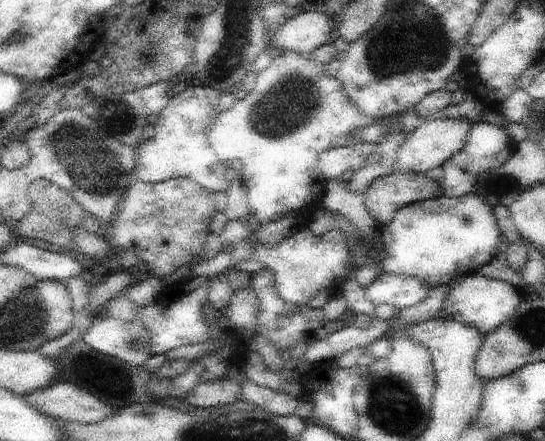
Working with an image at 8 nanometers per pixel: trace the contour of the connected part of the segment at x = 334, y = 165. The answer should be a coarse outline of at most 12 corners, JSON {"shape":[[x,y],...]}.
{"shape":[[350,146],[320,155],[329,179],[358,170],[368,155]]}

